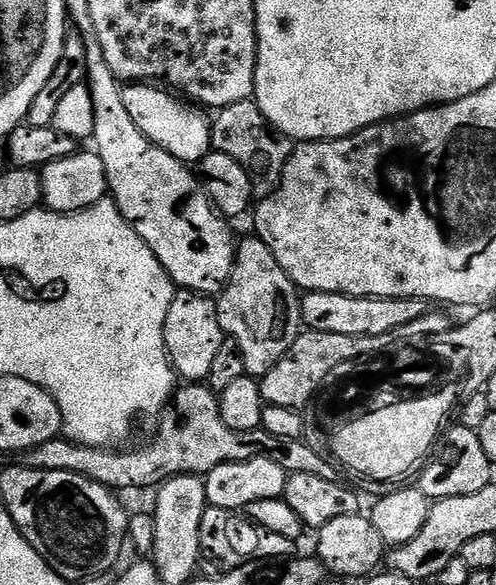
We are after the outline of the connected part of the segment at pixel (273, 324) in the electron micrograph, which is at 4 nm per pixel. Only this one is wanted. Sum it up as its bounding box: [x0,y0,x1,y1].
[216,235,300,378]

